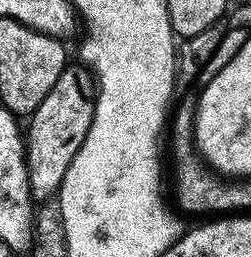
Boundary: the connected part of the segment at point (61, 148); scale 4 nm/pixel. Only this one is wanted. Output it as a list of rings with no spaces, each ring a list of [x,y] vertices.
[[[71,63],[61,71],[61,79],[53,83],[53,91],[41,99],[41,107],[30,114],[31,126],[25,129],[25,160],[31,196],[36,202],[58,194],[65,171],[69,171],[69,163],[73,163],[73,155],[81,151],[81,143],[85,143],[85,135],[89,135],[96,93],[97,82],[91,70],[82,64]]]

